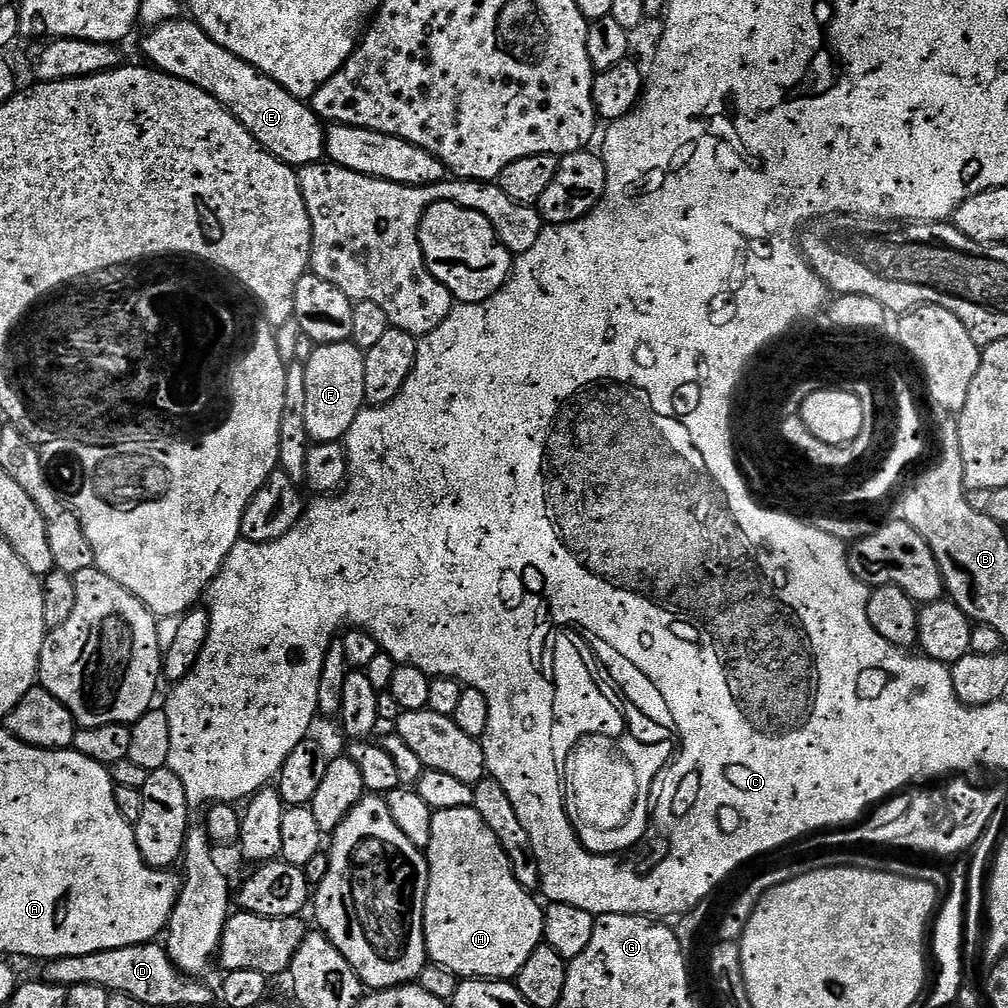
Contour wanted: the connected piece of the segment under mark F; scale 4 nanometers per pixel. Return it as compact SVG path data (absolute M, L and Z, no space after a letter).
M346 340L337 344L317 344L309 360L303 363L306 370L304 417L309 441L317 444L340 442L350 426L354 426L354 418L358 418L366 404L364 353L365 349Z

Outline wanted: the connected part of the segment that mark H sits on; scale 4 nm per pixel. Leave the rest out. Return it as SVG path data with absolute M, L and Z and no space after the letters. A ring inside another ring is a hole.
M475 808L433 811L430 822L428 858L428 893L424 907L424 945L428 960L466 980L515 981L526 966L526 958L541 947L544 939L544 908L533 893L518 882L506 858L506 850L494 838L490 826L482 822Z

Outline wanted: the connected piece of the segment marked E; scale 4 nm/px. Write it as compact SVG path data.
M181 18L159 24L144 40L144 56L158 72L190 82L215 98L222 107L246 126L264 149L283 164L299 170L308 164L319 164L325 159L325 125L301 97L291 96L278 82L257 70L242 58L230 54L214 42L191 19Z

